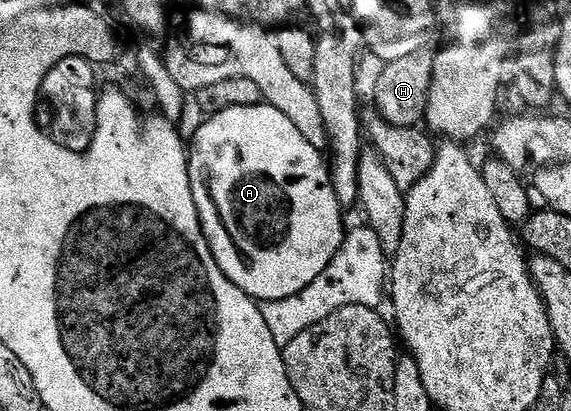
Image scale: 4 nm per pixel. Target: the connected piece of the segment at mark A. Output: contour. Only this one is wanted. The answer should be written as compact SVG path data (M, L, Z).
M260 104L249 108L225 108L225 112L217 112L210 115L199 126L199 131L195 134L195 139L189 142L189 153L187 155L187 167L189 168L189 184L193 188L193 200L197 204L197 212L201 220L201 228L204 232L211 230L224 230L227 238L244 254L247 258L219 258L221 272L237 288L241 288L248 296L258 300L260 303L272 302L273 300L285 300L285 296L293 296L301 292L301 288L309 288L325 268L329 268L329 260L337 256L345 237L345 225L343 226L344 207L339 205L337 196L333 192L331 183L331 171L324 155L301 132L297 132L296 126L287 119L282 112L277 112L277 108Z

